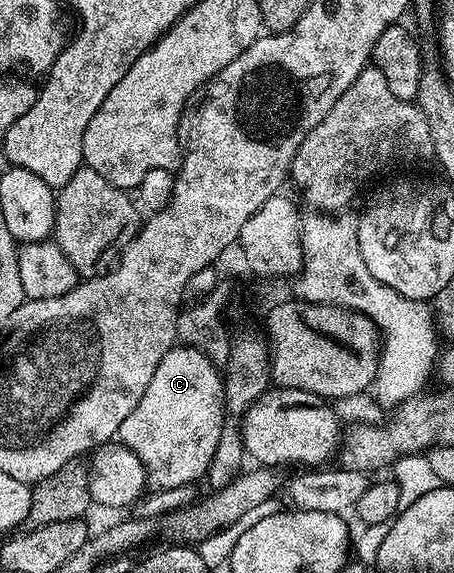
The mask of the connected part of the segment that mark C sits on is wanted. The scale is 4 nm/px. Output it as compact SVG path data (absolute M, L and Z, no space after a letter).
M176 344L169 352L163 356L161 363L157 363L157 371L153 371L153 379L149 383L149 387L145 387L145 395L141 395L141 403L137 403L137 407L133 407L133 412L130 413L129 419L125 419L125 423L121 423L117 434L118 440L129 451L133 451L147 472L147 480L152 490L167 489L173 487L181 487L183 484L198 482L200 478L206 474L207 468L211 466L213 455L217 451L217 443L221 443L225 426L223 426L223 409L225 413L225 398L223 395L223 378L224 374L206 357L207 354L202 348L192 347L186 344Z

